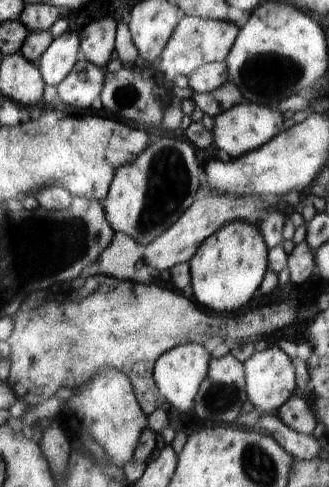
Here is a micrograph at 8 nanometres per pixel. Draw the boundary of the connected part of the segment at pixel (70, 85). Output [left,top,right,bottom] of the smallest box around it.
[58,57,108,108]

